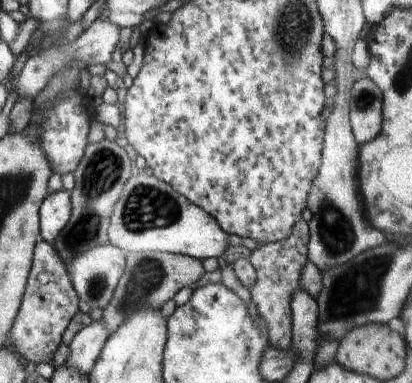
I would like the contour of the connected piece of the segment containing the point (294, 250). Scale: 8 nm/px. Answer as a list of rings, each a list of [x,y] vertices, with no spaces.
[[[300,218],[292,228],[292,233],[286,239],[277,242],[268,242],[247,253],[249,262],[256,270],[256,283],[248,289],[251,293],[251,299],[256,303],[259,317],[265,321],[267,327],[267,336],[269,345],[279,350],[288,350],[292,343],[293,319],[291,314],[291,301],[293,293],[299,288],[302,270],[308,263],[307,245],[309,242],[309,225],[308,222]]]

